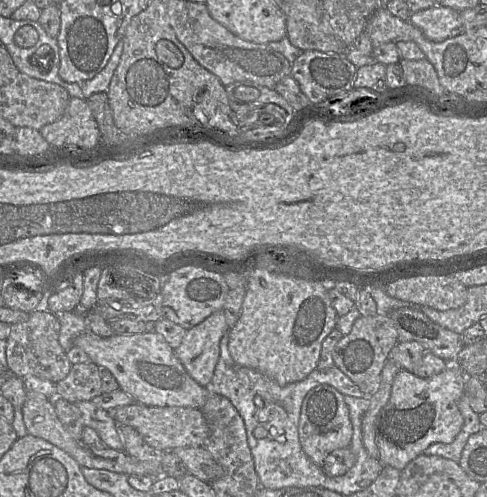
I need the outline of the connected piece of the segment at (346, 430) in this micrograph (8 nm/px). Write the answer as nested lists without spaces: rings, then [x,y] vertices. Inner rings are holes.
[[[327,384],[318,385],[306,394],[301,406],[298,436],[302,450],[313,463],[322,466],[324,459],[332,451],[349,447],[352,434],[344,395]]]

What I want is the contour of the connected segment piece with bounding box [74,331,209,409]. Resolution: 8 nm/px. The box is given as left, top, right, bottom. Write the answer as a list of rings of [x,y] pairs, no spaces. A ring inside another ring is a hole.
[[[85,331],[74,339],[74,346],[82,348],[90,360],[108,369],[122,391],[135,402],[148,406],[178,406],[201,409],[209,392],[198,384],[176,357],[174,349],[164,337],[153,331],[137,334],[114,334],[100,337]]]

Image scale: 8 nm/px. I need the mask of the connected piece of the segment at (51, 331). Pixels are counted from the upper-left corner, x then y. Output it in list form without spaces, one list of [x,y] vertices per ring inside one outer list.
[[[34,310],[29,313],[27,320],[12,324],[6,339],[6,371],[21,378],[26,375],[35,375],[54,383],[64,379],[72,363],[59,343],[59,331],[60,323],[57,315],[49,310]]]

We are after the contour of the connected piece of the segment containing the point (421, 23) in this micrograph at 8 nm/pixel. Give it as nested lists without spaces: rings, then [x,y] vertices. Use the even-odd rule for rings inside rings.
[[[442,5],[410,14],[409,21],[419,28],[424,36],[434,42],[441,42],[463,32],[460,11]]]

